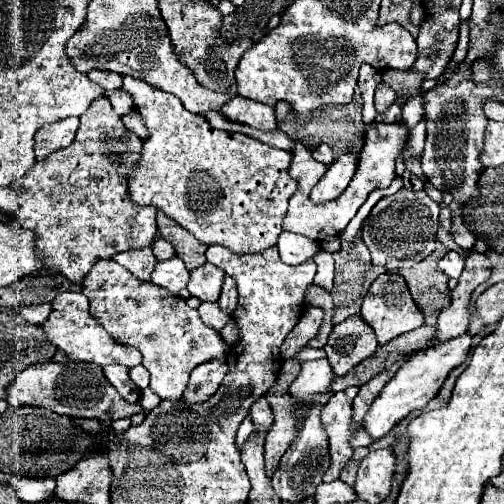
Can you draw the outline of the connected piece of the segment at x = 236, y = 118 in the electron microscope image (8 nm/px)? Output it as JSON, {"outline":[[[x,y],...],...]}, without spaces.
{"outline":[[[242,96],[230,98],[222,108],[220,114],[224,114],[232,122],[242,122],[260,130],[274,130],[276,128],[276,118],[272,106],[264,106],[258,102],[252,102]]]}

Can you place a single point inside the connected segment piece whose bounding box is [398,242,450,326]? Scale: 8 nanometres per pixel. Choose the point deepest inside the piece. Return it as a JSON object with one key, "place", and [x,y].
{"place":[428,285]}

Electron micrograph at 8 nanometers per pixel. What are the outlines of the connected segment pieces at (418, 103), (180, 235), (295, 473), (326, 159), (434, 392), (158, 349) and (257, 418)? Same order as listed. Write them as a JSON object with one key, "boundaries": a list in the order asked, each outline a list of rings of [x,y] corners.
{"boundaries":[[[[422,94],[410,98],[410,100],[404,104],[402,112],[404,112],[404,126],[406,126],[408,130],[412,130],[412,128],[416,126],[416,122],[420,122],[422,116],[424,116],[424,98],[422,98]]],[[[158,212],[158,232],[176,248],[176,254],[184,260],[188,270],[194,270],[206,262],[204,254],[208,244],[200,244],[200,240],[196,240],[186,228],[176,224],[176,220],[164,216],[164,212]]],[[[326,358],[310,360],[310,362],[300,364],[300,372],[288,388],[290,396],[294,398],[294,406],[296,406],[296,418],[298,418],[296,434],[290,442],[290,448],[280,460],[278,470],[272,476],[272,486],[276,494],[286,502],[302,502],[314,496],[316,486],[322,482],[322,476],[330,466],[328,432],[324,432],[324,426],[320,424],[320,412],[324,408],[324,402],[328,402],[328,398],[332,396],[330,394],[332,380],[334,380],[334,372]]],[[[320,144],[320,146],[312,152],[312,156],[314,156],[316,160],[324,162],[324,164],[332,164],[332,162],[334,162],[334,150],[332,150],[330,144]]],[[[464,332],[464,334],[460,334],[460,336],[452,338],[452,340],[432,344],[432,346],[416,352],[414,356],[410,356],[410,360],[384,386],[384,390],[374,400],[370,412],[364,418],[364,428],[370,432],[370,436],[374,440],[386,436],[402,418],[406,418],[414,410],[424,408],[432,398],[438,396],[438,392],[440,392],[444,380],[448,378],[448,374],[466,360],[468,350],[472,346],[472,336],[474,336],[472,332]]],[[[100,260],[84,278],[84,296],[90,298],[90,314],[122,344],[142,352],[142,364],[150,372],[150,390],[160,400],[180,400],[188,384],[190,372],[204,362],[224,360],[228,344],[220,332],[200,320],[198,310],[190,308],[184,298],[164,292],[164,288],[136,280],[126,268],[114,260]]],[[[260,398],[258,402],[254,402],[250,406],[250,418],[252,418],[254,428],[264,428],[264,432],[268,432],[272,428],[274,414],[272,414],[272,408],[266,402],[266,398]]]]}

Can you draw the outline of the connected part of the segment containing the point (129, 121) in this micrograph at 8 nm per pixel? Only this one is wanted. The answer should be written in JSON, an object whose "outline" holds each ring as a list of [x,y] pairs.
{"outline":[[[130,110],[126,116],[124,116],[124,124],[128,126],[128,130],[132,130],[134,134],[138,134],[142,140],[146,140],[150,136],[146,124],[144,124],[144,116],[140,116],[140,112],[136,110]]]}

